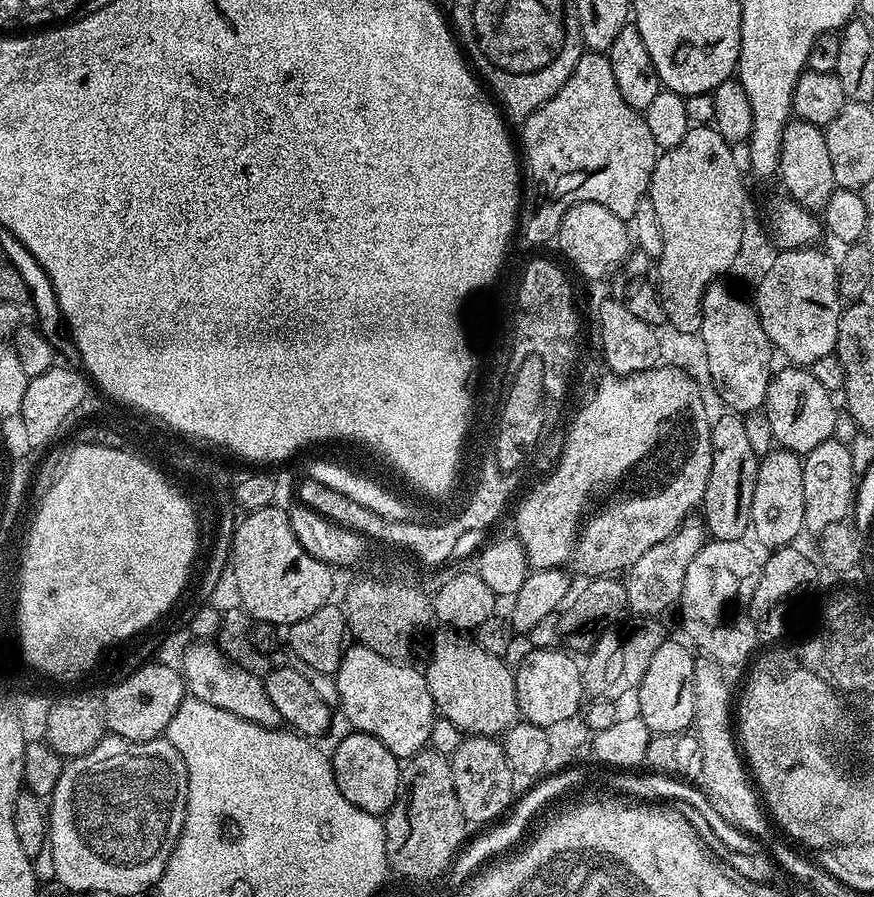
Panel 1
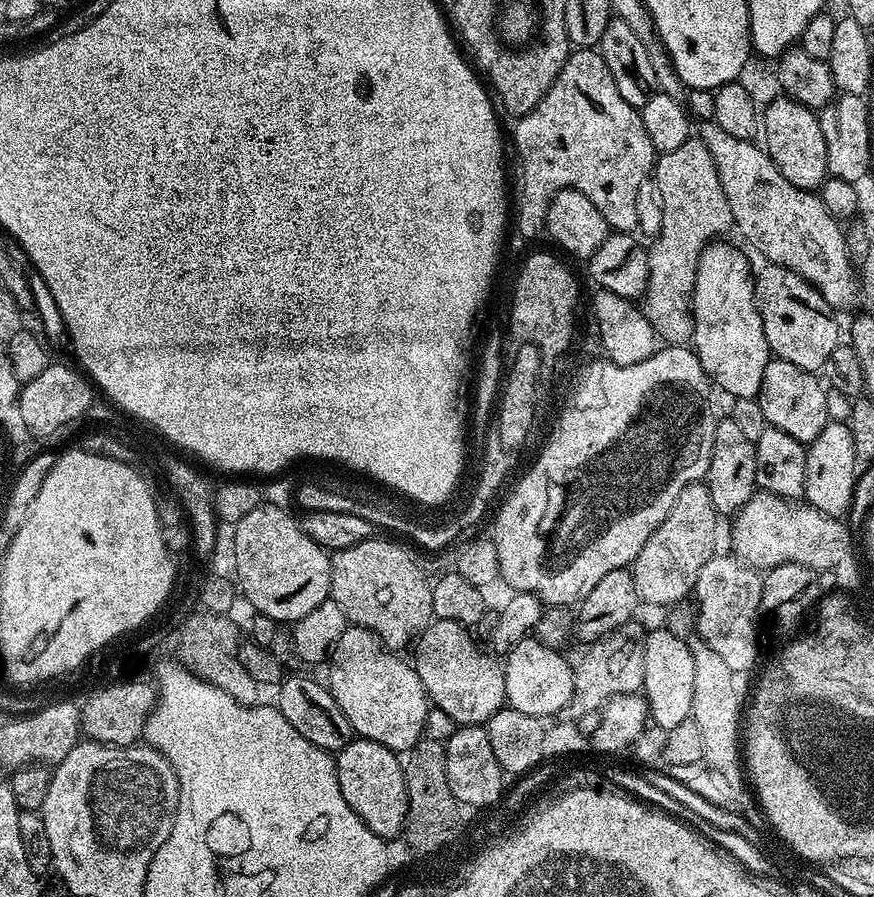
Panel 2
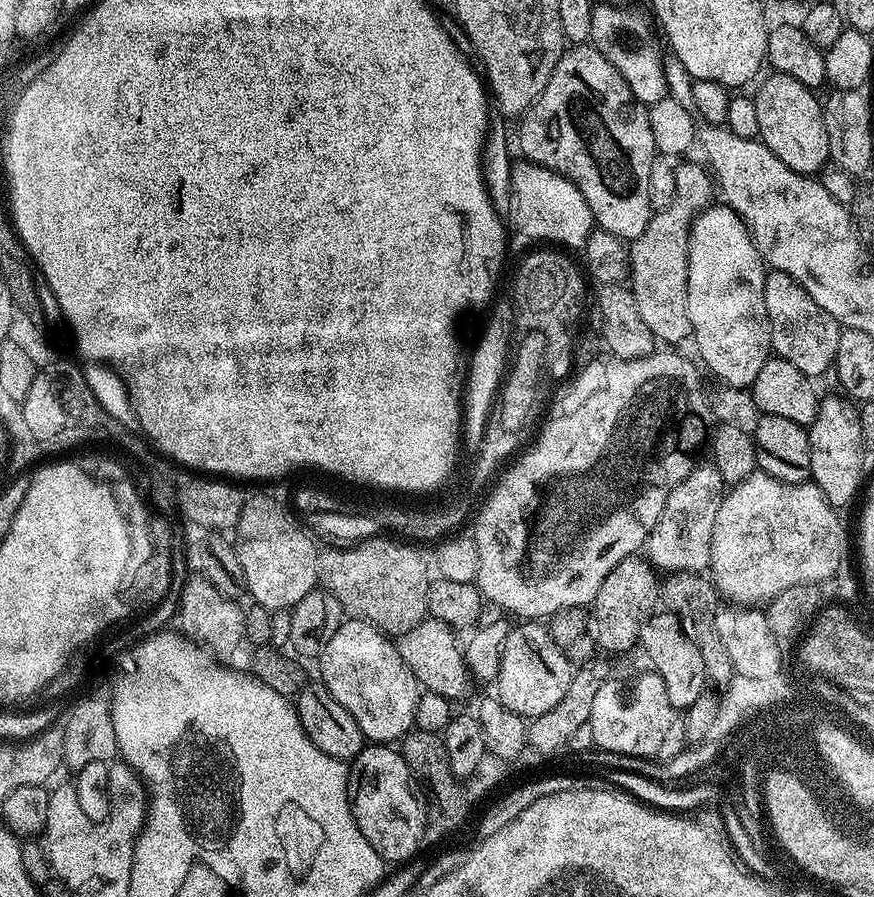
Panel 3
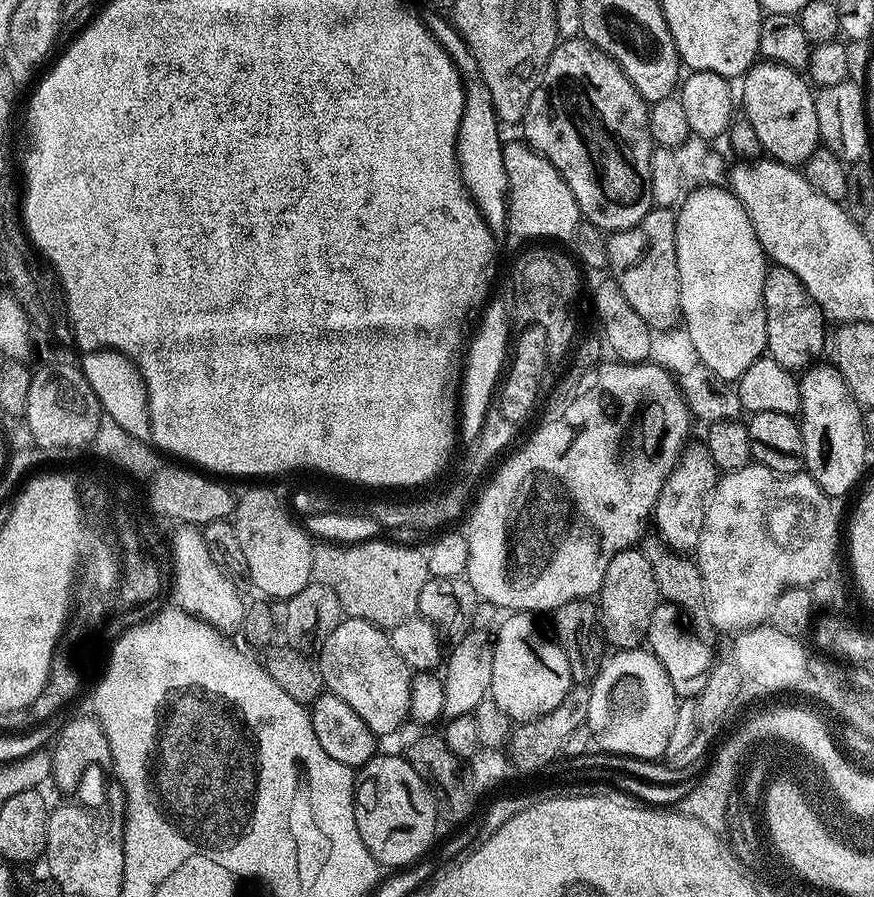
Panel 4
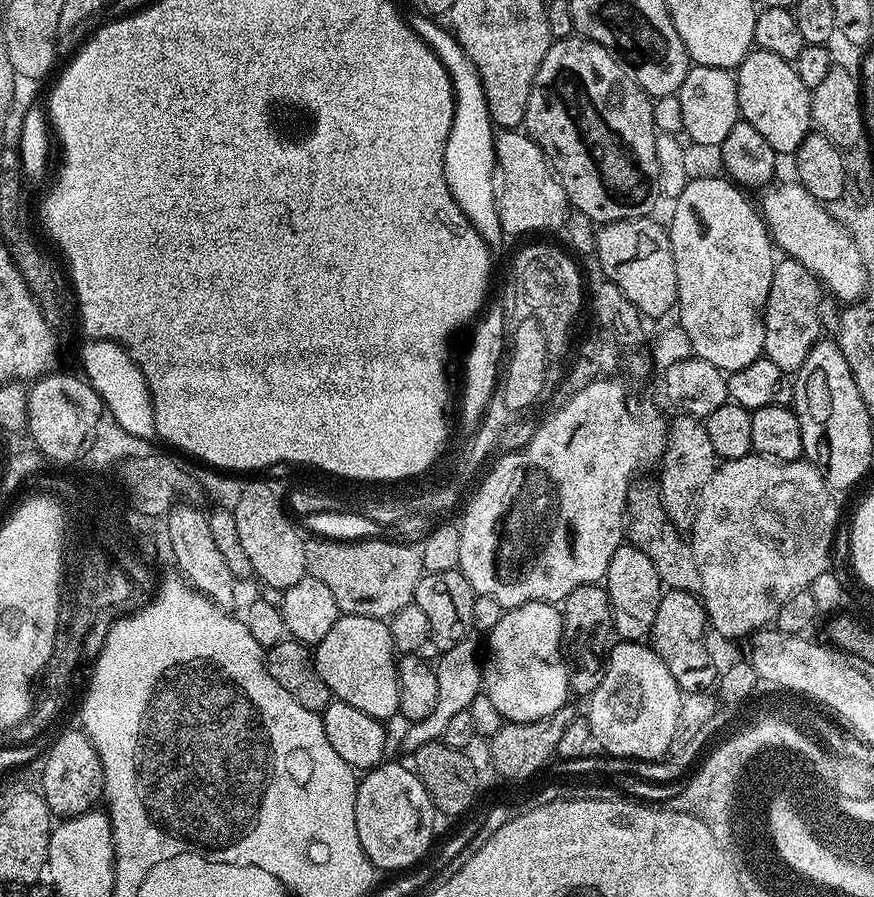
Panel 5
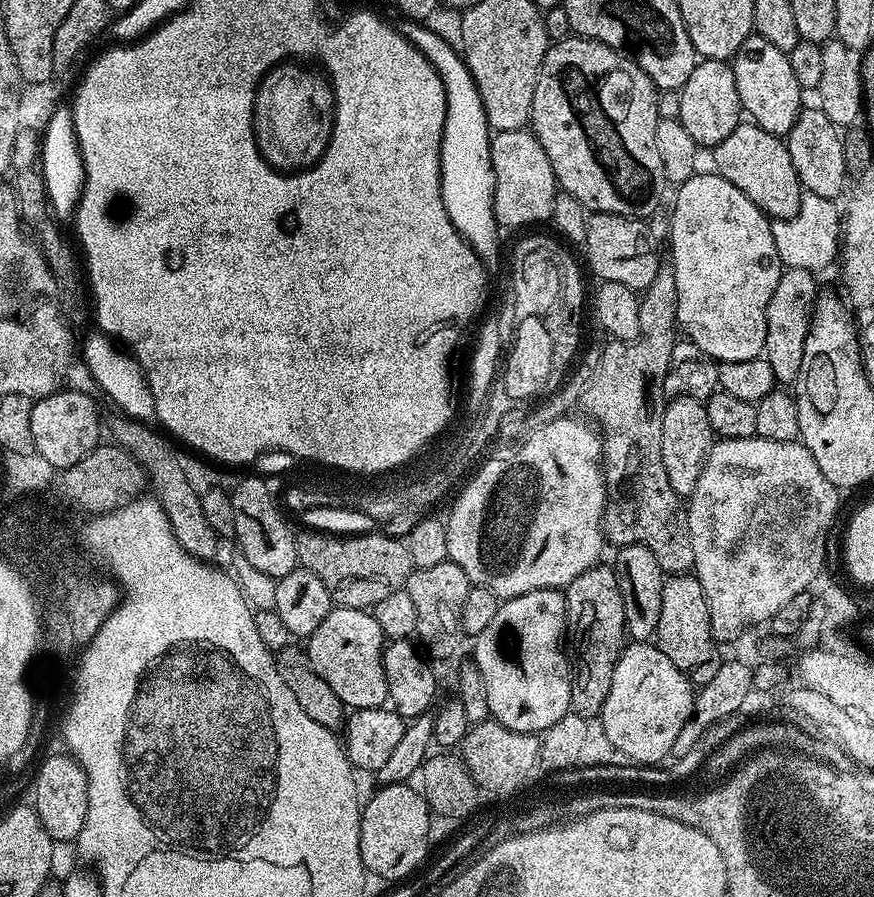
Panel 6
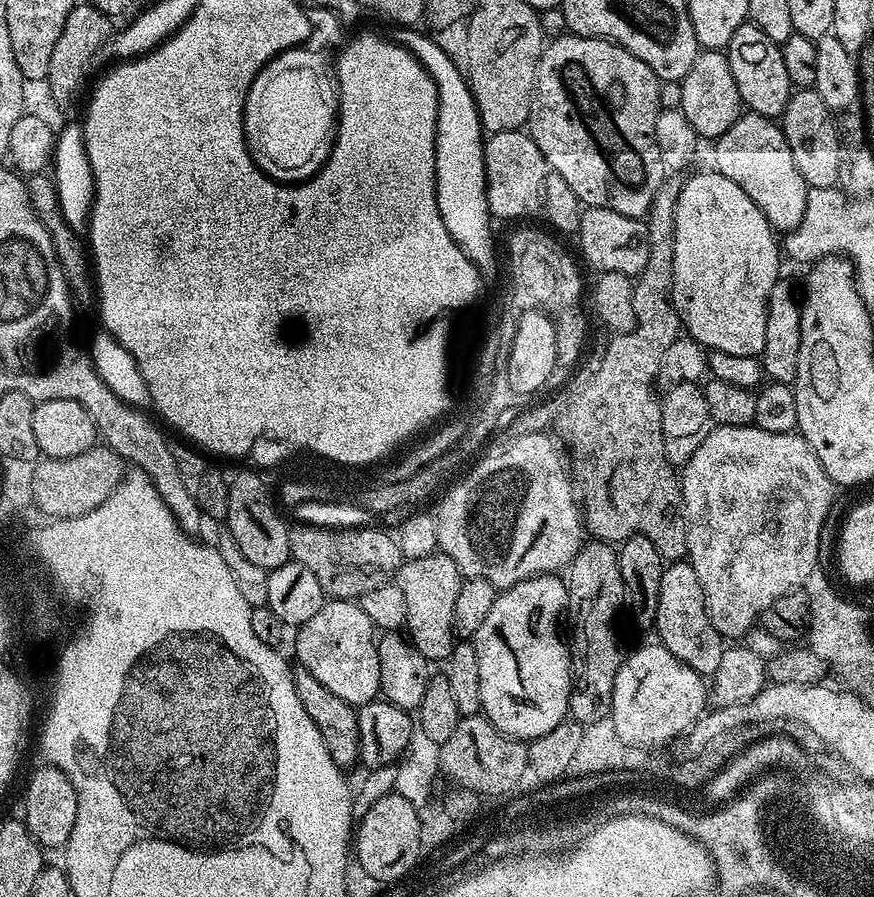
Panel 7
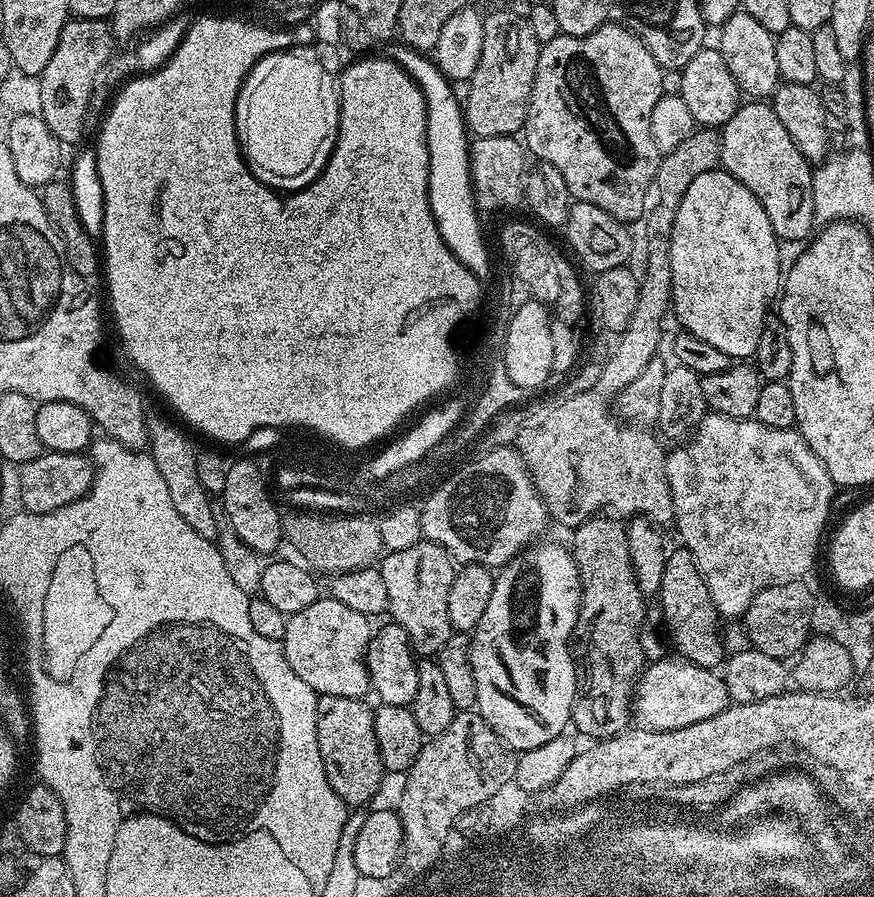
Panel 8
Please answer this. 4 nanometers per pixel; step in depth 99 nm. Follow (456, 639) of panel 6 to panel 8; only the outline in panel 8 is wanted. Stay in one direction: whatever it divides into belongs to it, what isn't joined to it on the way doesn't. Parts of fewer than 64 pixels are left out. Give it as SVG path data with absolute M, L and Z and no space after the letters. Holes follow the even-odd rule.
M422 538L414 546L406 546L406 550L388 552L378 567L382 582L386 582L387 615L406 630L417 657L435 657L454 635L450 622L450 586L458 568L452 557L441 544Z

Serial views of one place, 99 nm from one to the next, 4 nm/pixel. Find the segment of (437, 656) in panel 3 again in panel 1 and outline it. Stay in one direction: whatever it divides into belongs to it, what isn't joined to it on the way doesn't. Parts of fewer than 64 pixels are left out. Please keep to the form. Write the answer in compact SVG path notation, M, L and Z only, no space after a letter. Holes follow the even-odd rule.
M440 630L432 640L428 668L423 669L437 713L469 736L499 737L521 719L516 678L513 669L504 663L501 657L486 654L471 635Z

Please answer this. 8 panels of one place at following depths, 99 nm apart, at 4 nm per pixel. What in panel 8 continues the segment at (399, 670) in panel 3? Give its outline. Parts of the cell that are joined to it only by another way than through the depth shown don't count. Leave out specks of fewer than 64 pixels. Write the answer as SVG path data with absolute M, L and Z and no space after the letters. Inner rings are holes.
M318 598L306 610L288 617L282 647L290 670L320 696L360 698L369 691L368 641L374 631L369 617L331 598Z

